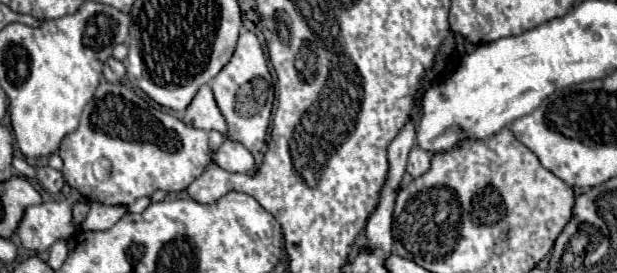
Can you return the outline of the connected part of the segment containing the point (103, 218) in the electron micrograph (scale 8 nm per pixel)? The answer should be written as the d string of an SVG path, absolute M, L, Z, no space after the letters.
M91 203L91 211L81 225L85 231L105 231L113 227L125 215L125 207L107 207L101 203Z

